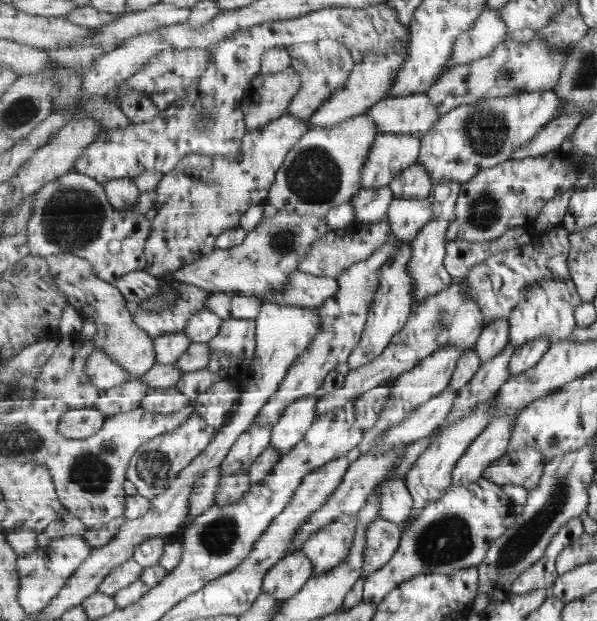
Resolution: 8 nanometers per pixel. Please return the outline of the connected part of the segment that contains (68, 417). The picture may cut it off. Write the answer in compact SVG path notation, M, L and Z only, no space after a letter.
M73 408L65 412L59 432L73 440L87 440L89 437L100 433L106 422L103 412L97 408Z

